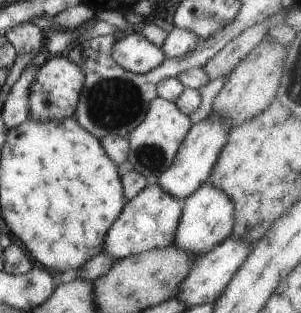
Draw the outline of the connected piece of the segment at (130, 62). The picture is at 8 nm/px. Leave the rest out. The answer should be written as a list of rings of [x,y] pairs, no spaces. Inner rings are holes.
[[[137,30],[114,43],[112,57],[120,67],[136,74],[144,74],[158,67],[167,58],[161,48]]]

